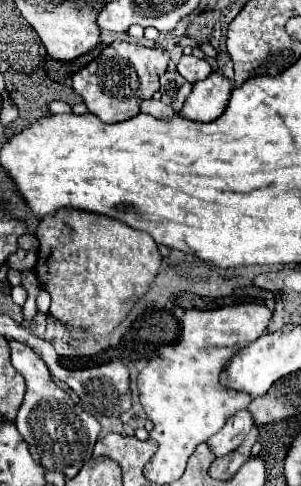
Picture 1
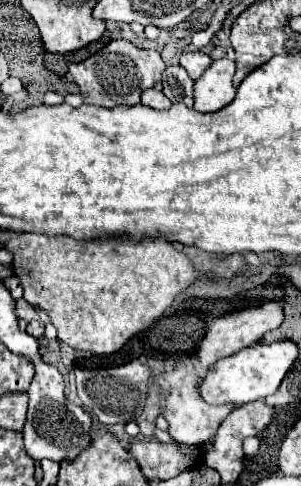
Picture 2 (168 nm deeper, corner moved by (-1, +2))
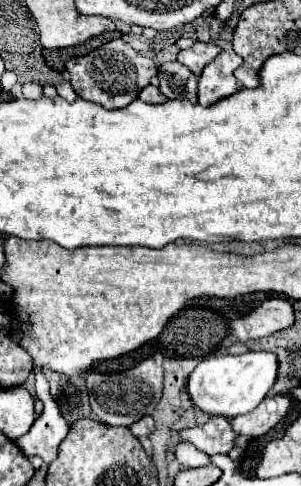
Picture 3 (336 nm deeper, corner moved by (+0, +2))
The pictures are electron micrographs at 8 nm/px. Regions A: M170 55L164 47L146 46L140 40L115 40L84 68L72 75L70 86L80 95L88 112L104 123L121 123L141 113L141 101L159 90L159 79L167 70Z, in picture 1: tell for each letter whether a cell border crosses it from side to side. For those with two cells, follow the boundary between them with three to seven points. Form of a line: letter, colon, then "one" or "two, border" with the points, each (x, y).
A: one

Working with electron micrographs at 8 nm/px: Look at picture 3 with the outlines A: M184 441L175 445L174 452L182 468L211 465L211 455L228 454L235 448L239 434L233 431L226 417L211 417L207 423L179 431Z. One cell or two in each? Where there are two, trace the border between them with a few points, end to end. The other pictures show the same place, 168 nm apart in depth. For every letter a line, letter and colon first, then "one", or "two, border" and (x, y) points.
A: two, border (184, 442), (191, 442), (210, 455)

